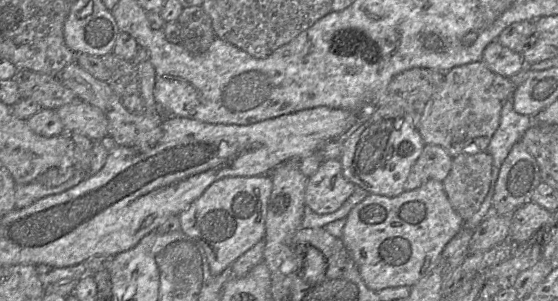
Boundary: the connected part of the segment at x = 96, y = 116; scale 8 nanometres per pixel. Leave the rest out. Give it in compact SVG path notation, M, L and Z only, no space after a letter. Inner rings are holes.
M76 99L69 104L56 109L67 133L79 133L93 141L100 141L108 135L108 121L104 113Z

